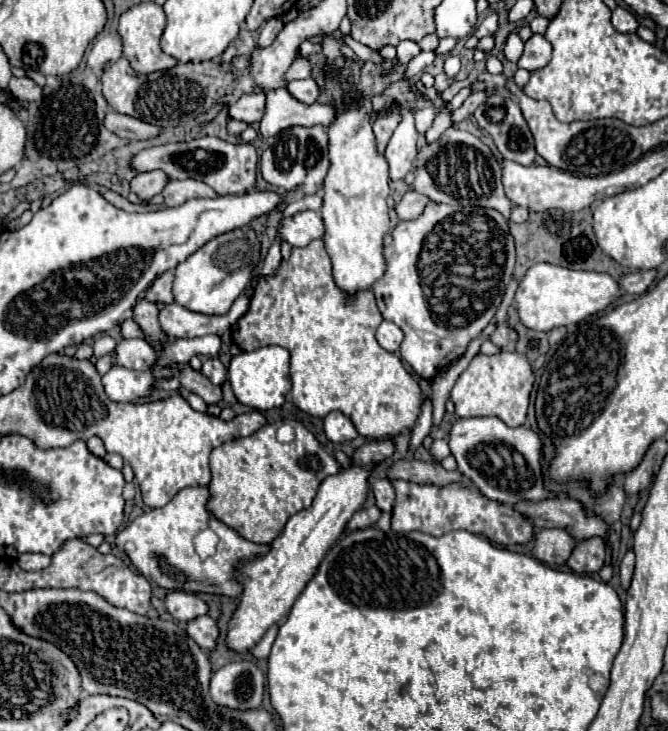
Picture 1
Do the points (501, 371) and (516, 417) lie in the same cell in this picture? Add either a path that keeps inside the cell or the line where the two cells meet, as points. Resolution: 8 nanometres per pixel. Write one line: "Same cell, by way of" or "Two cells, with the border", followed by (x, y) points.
Same cell, by way of (500, 394)

